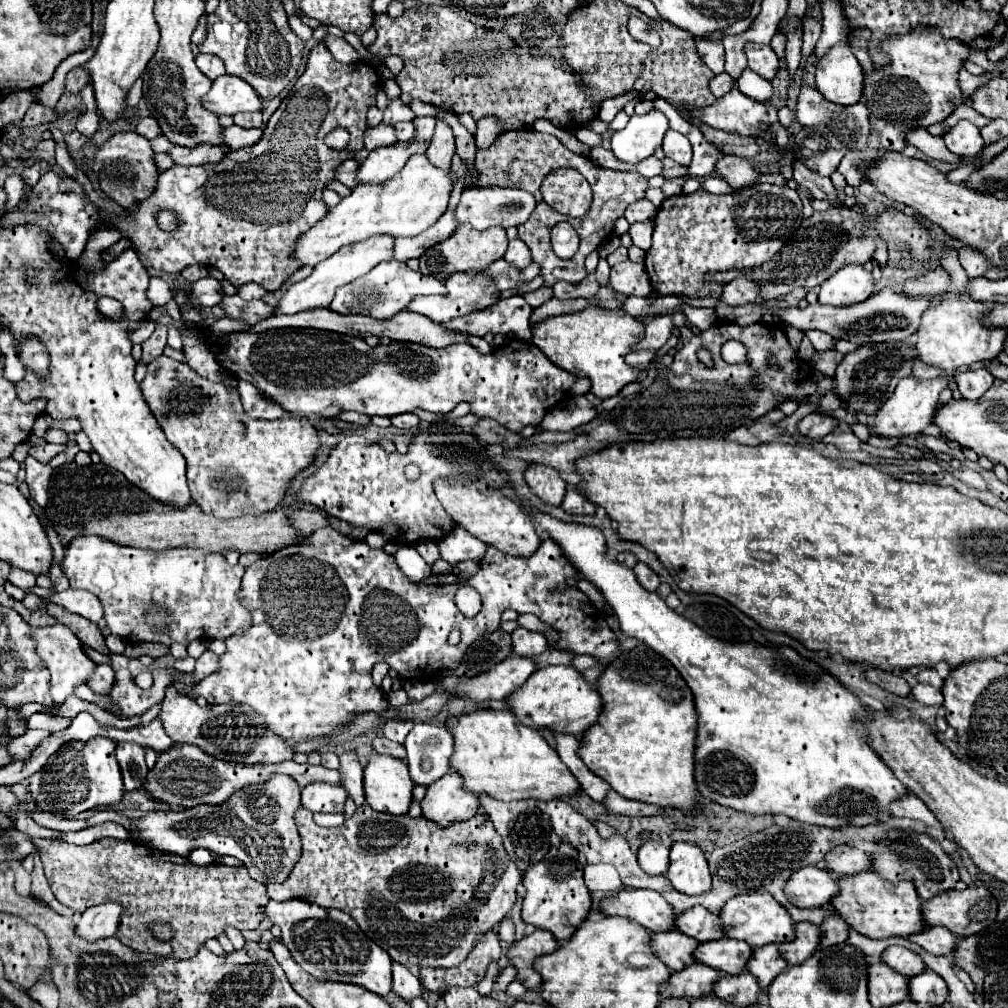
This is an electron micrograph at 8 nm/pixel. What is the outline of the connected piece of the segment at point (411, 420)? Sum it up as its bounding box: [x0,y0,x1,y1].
[391,413,419,429]

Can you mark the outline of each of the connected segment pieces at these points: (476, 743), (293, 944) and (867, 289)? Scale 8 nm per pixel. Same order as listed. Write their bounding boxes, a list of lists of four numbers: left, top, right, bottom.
[[449,711,581,801],[265,899,391,997],[819,265,873,307]]

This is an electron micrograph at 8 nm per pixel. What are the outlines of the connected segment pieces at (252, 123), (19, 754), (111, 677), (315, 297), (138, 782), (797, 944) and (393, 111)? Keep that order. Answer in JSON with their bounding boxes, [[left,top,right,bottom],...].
[[235,113,263,127],[7,731,49,761],[89,665,115,695],[275,237,393,313],[117,743,147,791],[779,921,821,965],[383,99,413,125]]

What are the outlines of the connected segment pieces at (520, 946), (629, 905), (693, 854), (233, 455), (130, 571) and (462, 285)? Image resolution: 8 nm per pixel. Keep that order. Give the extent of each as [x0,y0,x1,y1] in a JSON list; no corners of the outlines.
[[507,929,557,989],[601,889,677,933],[669,843,711,895],[141,355,319,519],[61,537,251,647],[405,273,499,323]]

